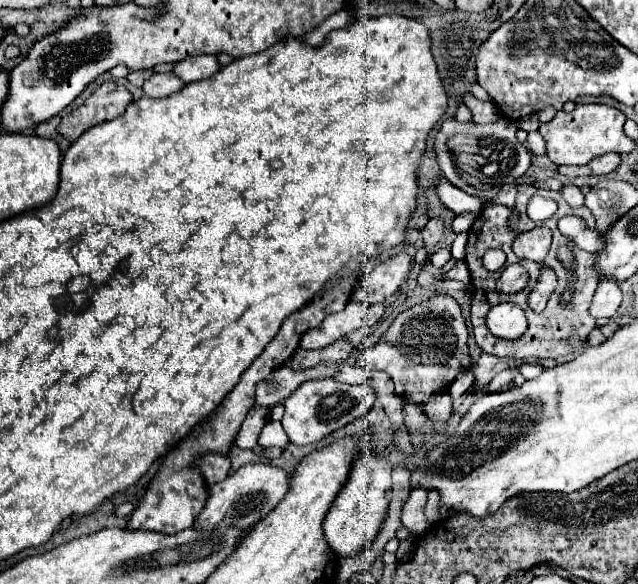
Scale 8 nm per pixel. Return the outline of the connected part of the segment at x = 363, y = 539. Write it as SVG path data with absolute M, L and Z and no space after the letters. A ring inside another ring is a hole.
M363 452L353 464L349 482L337 494L323 522L323 532L331 550L335 554L341 554L343 558L355 558L357 554L361 554L365 546L377 538L385 514L389 512L389 502L391 502L391 464L385 458L379 458L371 452Z

